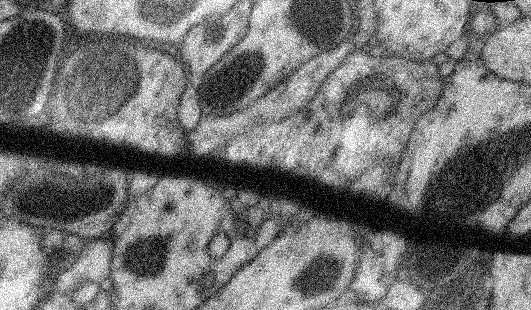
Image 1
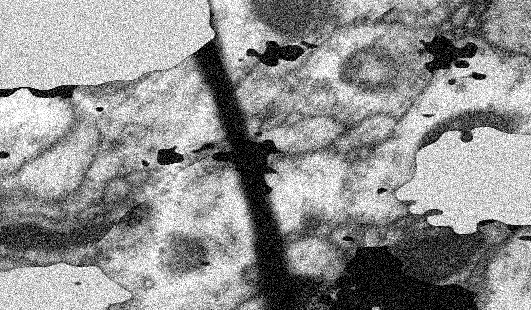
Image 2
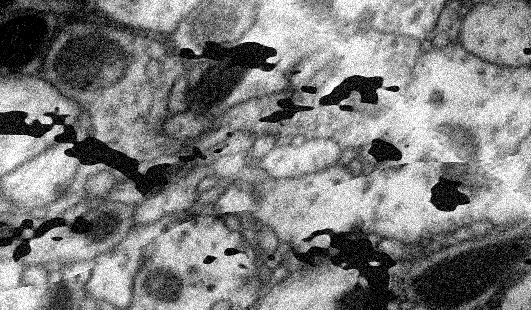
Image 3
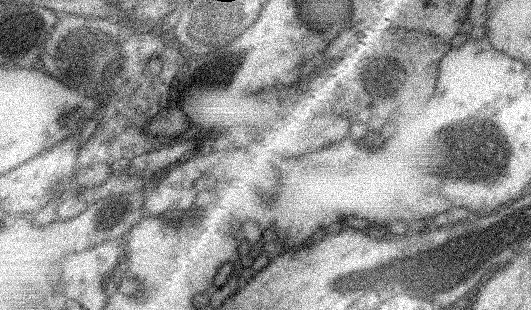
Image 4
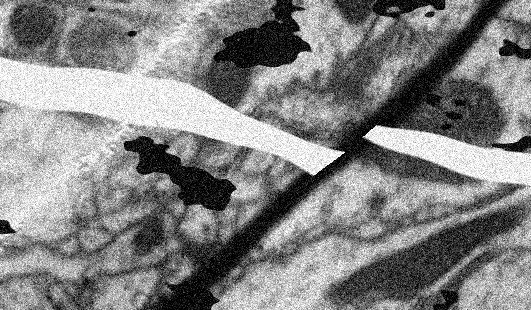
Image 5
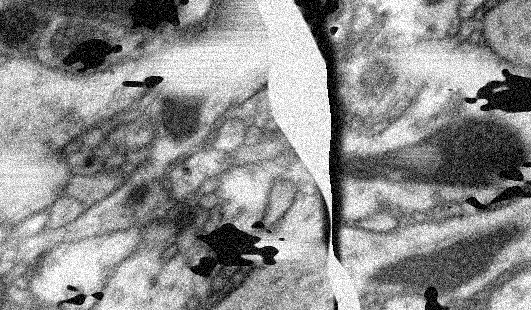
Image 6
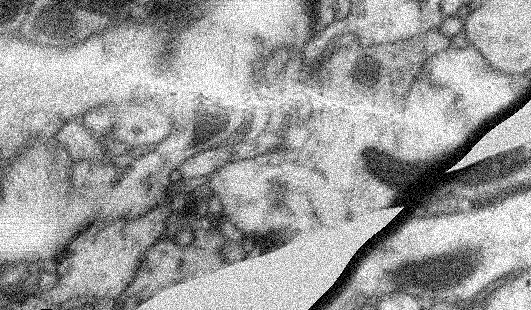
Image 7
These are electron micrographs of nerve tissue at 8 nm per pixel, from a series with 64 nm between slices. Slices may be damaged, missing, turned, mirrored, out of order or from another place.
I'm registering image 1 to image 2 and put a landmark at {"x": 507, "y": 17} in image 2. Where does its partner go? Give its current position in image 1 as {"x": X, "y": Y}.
{"x": 506, "y": 50}

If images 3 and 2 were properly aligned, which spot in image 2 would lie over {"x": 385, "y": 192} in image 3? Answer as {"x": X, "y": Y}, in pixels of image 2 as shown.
{"x": 350, "y": 175}

